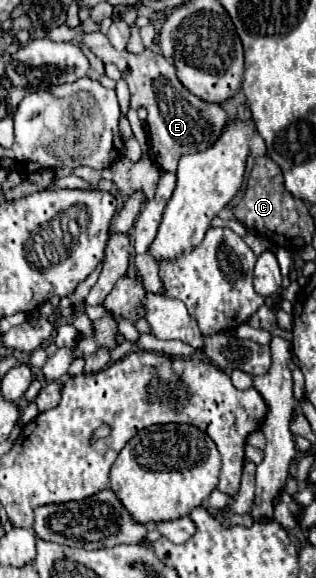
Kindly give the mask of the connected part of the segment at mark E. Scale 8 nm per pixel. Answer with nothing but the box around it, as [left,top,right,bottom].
[82,32,228,172]

